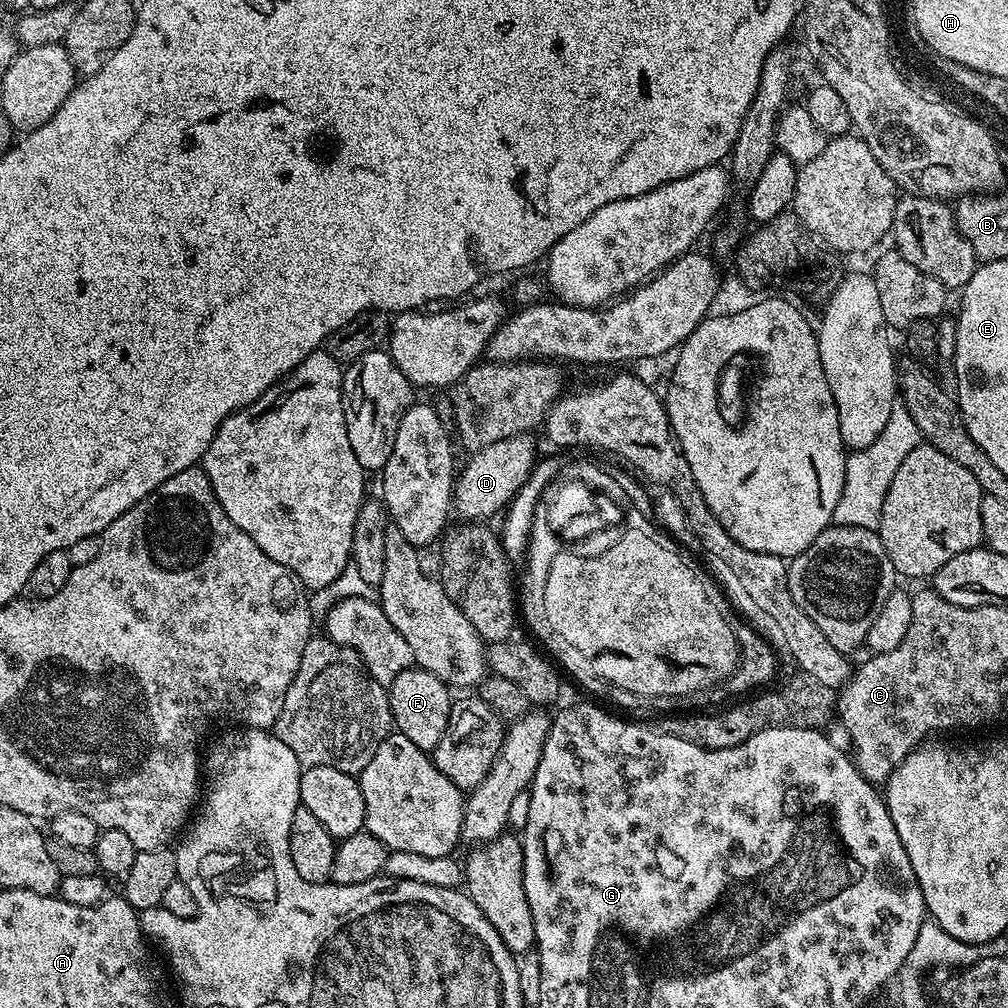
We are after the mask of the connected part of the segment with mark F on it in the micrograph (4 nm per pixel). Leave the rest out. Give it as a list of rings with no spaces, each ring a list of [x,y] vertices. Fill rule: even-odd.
[[[413,666],[402,670],[402,674],[398,674],[398,678],[394,678],[394,682],[388,688],[388,701],[395,731],[406,734],[406,738],[410,738],[414,746],[431,754],[438,742],[442,742],[442,734],[446,734],[454,703],[454,696],[451,694],[453,695],[449,685],[422,667]]]

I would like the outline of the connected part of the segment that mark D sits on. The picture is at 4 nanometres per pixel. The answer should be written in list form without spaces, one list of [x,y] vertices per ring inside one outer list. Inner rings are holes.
[[[528,434],[504,438],[502,442],[494,442],[490,446],[486,446],[481,452],[471,453],[465,464],[463,461],[454,485],[454,508],[457,513],[460,511],[459,519],[461,521],[488,522],[491,521],[491,516],[498,515],[497,517],[499,517],[507,509],[516,492],[528,480],[528,476],[531,475],[537,464],[536,444],[531,440],[532,438]]]

